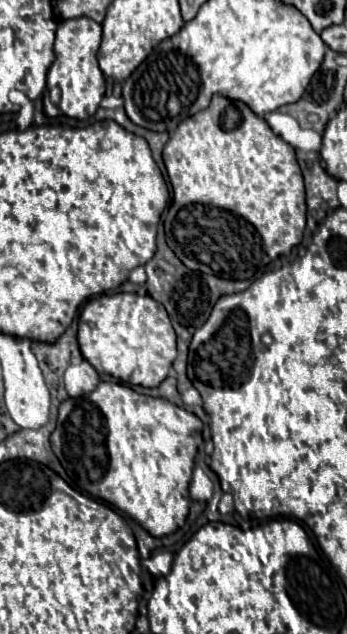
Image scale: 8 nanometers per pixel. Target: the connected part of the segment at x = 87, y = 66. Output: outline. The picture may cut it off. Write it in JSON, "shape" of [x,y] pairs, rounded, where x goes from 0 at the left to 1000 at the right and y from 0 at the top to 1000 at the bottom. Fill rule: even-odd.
{"shape":[[[219,27],[219,30],[179,30],[167,36],[161,68],[156,68],[161,93],[138,109],[133,144],[127,144],[127,178],[138,185],[161,185],[167,169],[184,181],[213,185],[213,188],[254,188],[277,178],[288,156],[300,150],[300,118],[277,96],[277,80],[282,80],[288,62],[294,62],[294,43],[271,30]],[[156,137],[173,140],[167,166],[156,166],[144,156],[144,144]]]}

